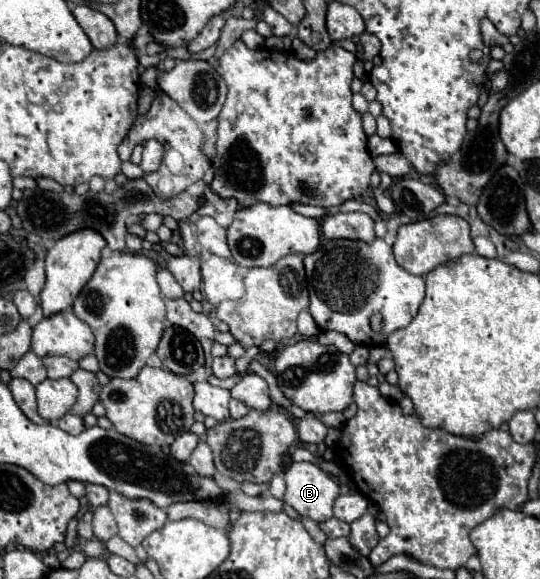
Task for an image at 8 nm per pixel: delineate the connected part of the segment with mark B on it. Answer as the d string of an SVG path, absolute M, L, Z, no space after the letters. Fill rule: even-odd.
M292 462L284 470L284 478L288 486L284 502L288 506L314 522L332 518L332 504L340 496L340 488L324 470L312 462Z

